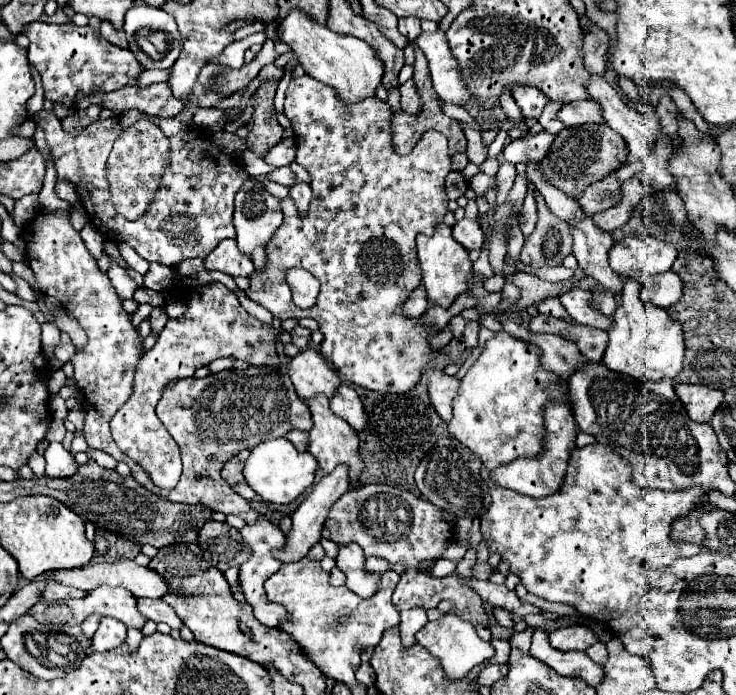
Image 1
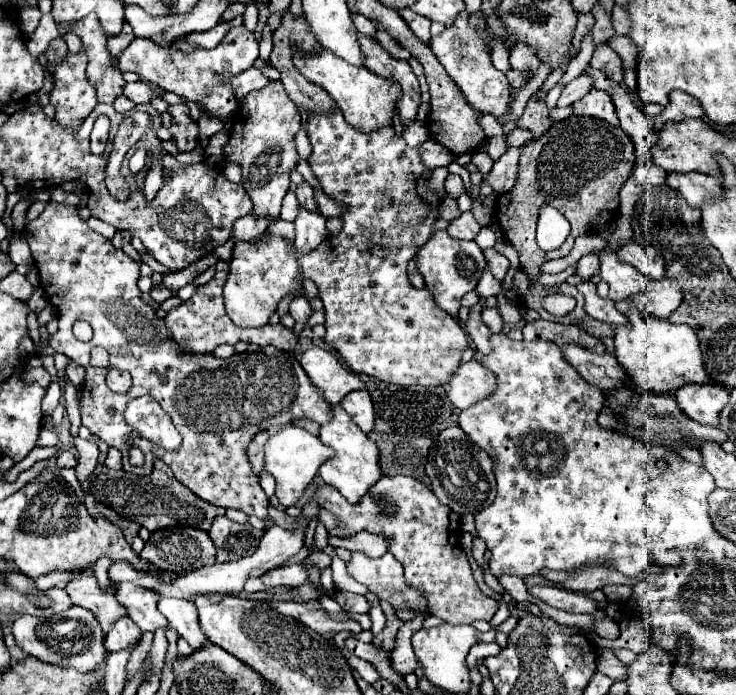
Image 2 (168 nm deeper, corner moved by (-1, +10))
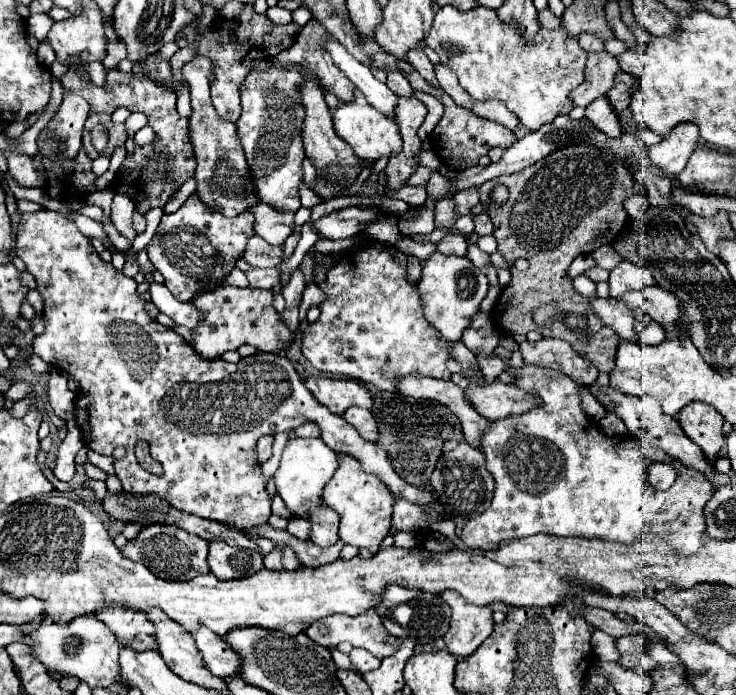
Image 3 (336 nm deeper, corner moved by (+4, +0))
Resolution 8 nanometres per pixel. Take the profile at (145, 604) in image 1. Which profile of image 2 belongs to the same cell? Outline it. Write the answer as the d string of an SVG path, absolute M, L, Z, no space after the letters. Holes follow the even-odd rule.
M162 597L158 603L158 609L168 619L168 623L178 631L178 635L188 641L188 645L194 651L198 651L202 645L210 643L208 637L204 637L204 633L200 629L194 601Z

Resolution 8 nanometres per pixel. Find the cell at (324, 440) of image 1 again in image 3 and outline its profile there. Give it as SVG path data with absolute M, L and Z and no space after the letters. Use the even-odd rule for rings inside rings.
M345 453L339 455L339 469L335 471L333 479L323 489L323 501L335 509L341 517L339 523L339 537L347 545L355 547L367 547L369 551L377 551L383 537L389 533L389 519L391 519L391 491L387 485L367 471L363 471L361 463Z

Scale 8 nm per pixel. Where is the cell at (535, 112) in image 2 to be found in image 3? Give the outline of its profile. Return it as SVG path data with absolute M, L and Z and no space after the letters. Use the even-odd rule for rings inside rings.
M441 7L435 13L425 45L437 51L441 61L457 73L461 87L475 99L493 97L505 101L529 131L537 131L557 115L569 113L573 107L569 91L583 81L587 59L577 39L567 39L559 17L545 9L537 19L541 31L535 37L535 45L525 47L523 37L513 27L505 27L493 9L477 7L461 13L455 7Z

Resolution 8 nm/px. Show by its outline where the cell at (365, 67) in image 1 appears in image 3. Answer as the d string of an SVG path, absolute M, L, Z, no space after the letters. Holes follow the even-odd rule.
M323 89L323 95L325 95L325 101L333 113L333 123L335 123L335 131L341 139L345 139L355 155L359 159L365 159L365 161L377 161L381 157L389 157L393 155L393 151L399 151L399 143L401 143L401 135L399 135L399 125L395 119L387 117L385 113L377 111L375 107L371 107L365 99L365 95L355 89L355 99L351 103L345 103L341 101L339 97L335 97L329 89Z

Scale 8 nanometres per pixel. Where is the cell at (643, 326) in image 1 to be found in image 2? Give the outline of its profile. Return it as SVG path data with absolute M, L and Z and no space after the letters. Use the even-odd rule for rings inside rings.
M636 309L628 313L630 327L616 327L614 345L616 345L616 361L624 367L624 371L646 391L660 393L660 395L674 395L686 383L714 383L708 375L702 353L700 341L692 327L688 325L674 325L670 321L660 319L644 319Z

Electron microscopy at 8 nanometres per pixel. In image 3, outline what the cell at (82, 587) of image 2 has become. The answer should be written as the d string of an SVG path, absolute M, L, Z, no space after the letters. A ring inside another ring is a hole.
M111 605L105 607L103 611L95 611L95 617L107 623L107 627L117 637L119 643L129 647L135 647L139 643L141 651L143 649L157 651L155 639L151 639L151 635L155 635L155 629L151 627L151 623L147 623L147 617L141 611Z

